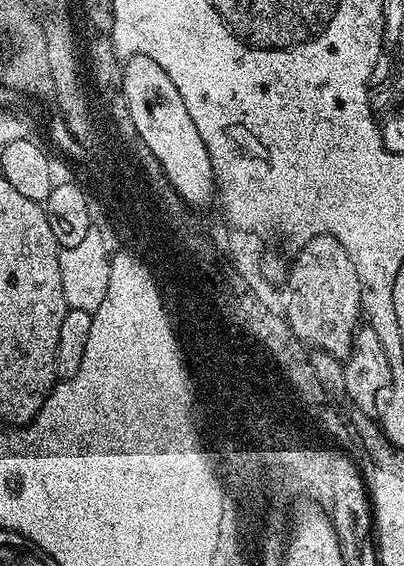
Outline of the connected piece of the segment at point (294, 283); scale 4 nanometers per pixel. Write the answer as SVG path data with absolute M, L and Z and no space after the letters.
M323 234L314 236L305 246L295 251L296 259L291 259L288 271L286 291L288 300L283 303L286 313L291 314L292 325L297 334L304 335L308 342L316 342L317 350L324 350L338 359L345 359L352 350L352 341L362 322L362 295L358 272L354 272L354 264L350 256L346 256L346 248L334 240L334 236Z

